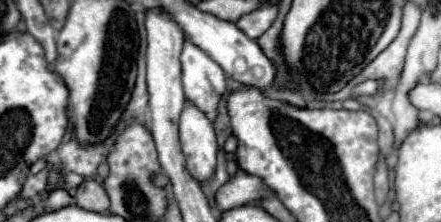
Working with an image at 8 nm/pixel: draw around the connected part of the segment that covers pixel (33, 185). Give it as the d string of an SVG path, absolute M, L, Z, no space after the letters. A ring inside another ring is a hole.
M46 165L38 175L28 175L28 179L24 181L24 187L22 187L22 197L34 197L38 195L46 185L48 185L48 177L50 177L50 167Z

